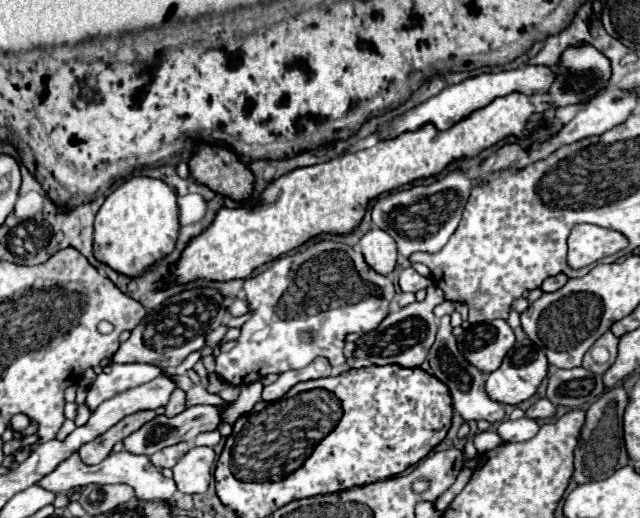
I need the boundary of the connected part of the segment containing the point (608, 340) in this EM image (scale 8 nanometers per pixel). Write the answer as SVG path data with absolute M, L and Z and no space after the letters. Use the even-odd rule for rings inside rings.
M606 331L606 333L596 341L596 345L602 345L602 347L606 347L606 349L610 351L610 361L616 357L616 343L618 343L618 337L614 337L612 331Z

